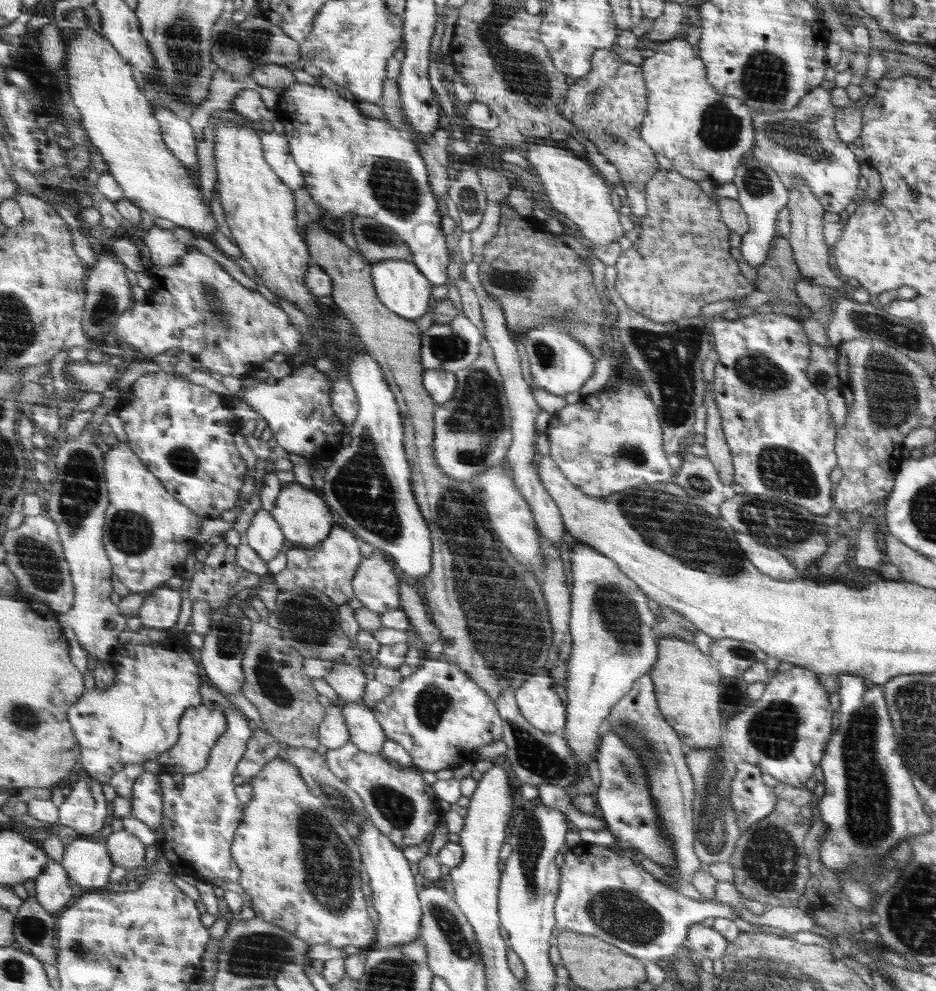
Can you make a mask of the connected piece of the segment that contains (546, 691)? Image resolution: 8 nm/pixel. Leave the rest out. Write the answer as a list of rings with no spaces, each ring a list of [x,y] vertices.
[[[545,669],[515,690],[515,700],[519,711],[536,728],[544,732],[565,732],[567,711],[556,693],[555,682]]]

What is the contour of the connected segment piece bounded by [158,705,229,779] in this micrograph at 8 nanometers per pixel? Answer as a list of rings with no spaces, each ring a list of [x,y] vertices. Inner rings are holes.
[[[206,705],[190,707],[181,720],[181,740],[172,751],[166,752],[158,760],[162,765],[162,772],[177,778],[202,772],[211,762],[212,752],[221,738],[227,734],[229,718],[226,712],[212,710]]]

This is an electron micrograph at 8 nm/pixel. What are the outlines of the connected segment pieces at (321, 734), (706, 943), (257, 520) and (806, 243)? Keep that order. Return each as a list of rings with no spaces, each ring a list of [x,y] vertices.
[[[339,697],[338,701],[336,701],[338,705],[333,703],[331,701],[332,705],[330,705],[328,711],[325,709],[325,716],[321,720],[318,731],[319,744],[322,744],[328,750],[341,748],[350,741],[350,731],[344,722],[342,714],[343,706],[347,701]]]
[[[701,923],[692,924],[688,928],[685,943],[690,950],[712,961],[723,959],[724,952],[730,944],[719,932]]]
[[[260,509],[256,512],[247,534],[248,546],[266,562],[271,561],[284,546],[285,538],[280,526],[268,510]]]
[[[793,178],[793,186],[789,191],[787,207],[789,210],[789,234],[786,237],[792,247],[796,265],[800,269],[800,275],[809,283],[829,287],[831,290],[842,290],[846,282],[832,272],[829,266],[831,250],[824,242],[823,237],[825,210],[823,210],[820,202],[803,180]]]

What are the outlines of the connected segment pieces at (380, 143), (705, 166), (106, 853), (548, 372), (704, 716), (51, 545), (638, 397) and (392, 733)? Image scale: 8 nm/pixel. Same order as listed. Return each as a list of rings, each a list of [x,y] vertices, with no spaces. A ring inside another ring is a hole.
[[[295,82],[281,92],[272,108],[277,120],[284,125],[284,138],[289,142],[290,154],[305,180],[305,187],[316,204],[337,218],[348,213],[369,216],[389,226],[409,246],[414,265],[432,284],[446,282],[448,248],[440,228],[436,196],[431,188],[430,172],[418,146],[397,129],[382,120],[367,118],[356,102],[339,97],[336,91],[319,85]]]
[[[674,38],[653,45],[654,56],[641,64],[646,78],[648,116],[643,121],[642,139],[670,160],[672,168],[690,180],[711,180],[724,184],[735,178],[737,168],[754,147],[753,108],[736,97],[720,96],[708,81],[703,60],[694,54],[692,46],[684,38]]]
[[[95,836],[76,838],[67,845],[67,851],[62,863],[68,869],[73,883],[77,883],[81,887],[80,893],[85,888],[107,890],[108,886],[112,884],[111,876],[117,865],[108,845],[105,842],[99,841],[98,837]]]
[[[544,323],[534,327],[522,336],[530,363],[530,372],[534,385],[548,392],[565,396],[568,392],[576,392],[582,384],[594,374],[594,358],[592,353],[577,341],[562,323]]]
[[[670,635],[658,640],[658,662],[650,670],[659,711],[683,742],[686,750],[716,750],[722,748],[722,674],[712,668],[708,655],[694,643]]]
[[[47,513],[40,516],[30,516],[16,530],[5,531],[4,546],[8,548],[7,566],[14,570],[22,586],[36,594],[40,600],[50,602],[52,609],[59,614],[73,610],[77,600],[77,588],[67,559],[64,542],[60,537],[60,526]]]
[[[630,380],[627,382],[619,382],[618,390],[612,392],[606,392],[604,390],[597,391],[595,393],[586,395],[575,404],[567,404],[556,415],[552,415],[549,425],[547,427],[546,434],[550,442],[549,456],[552,460],[555,460],[555,464],[567,476],[567,480],[576,485],[576,488],[582,490],[582,492],[595,498],[608,497],[618,492],[628,491],[630,488],[640,487],[641,485],[653,483],[667,483],[673,478],[673,471],[670,469],[671,464],[667,461],[667,454],[663,447],[663,432],[660,426],[656,405],[644,394],[642,388],[634,386]]]
[[[424,654],[421,667],[416,672],[403,678],[400,684],[392,687],[386,698],[370,707],[387,738],[401,744],[410,754],[412,766],[434,773],[454,766],[456,756],[464,758],[468,752],[502,740],[503,736],[503,719],[495,701],[462,668],[446,660],[445,654],[438,658]]]

